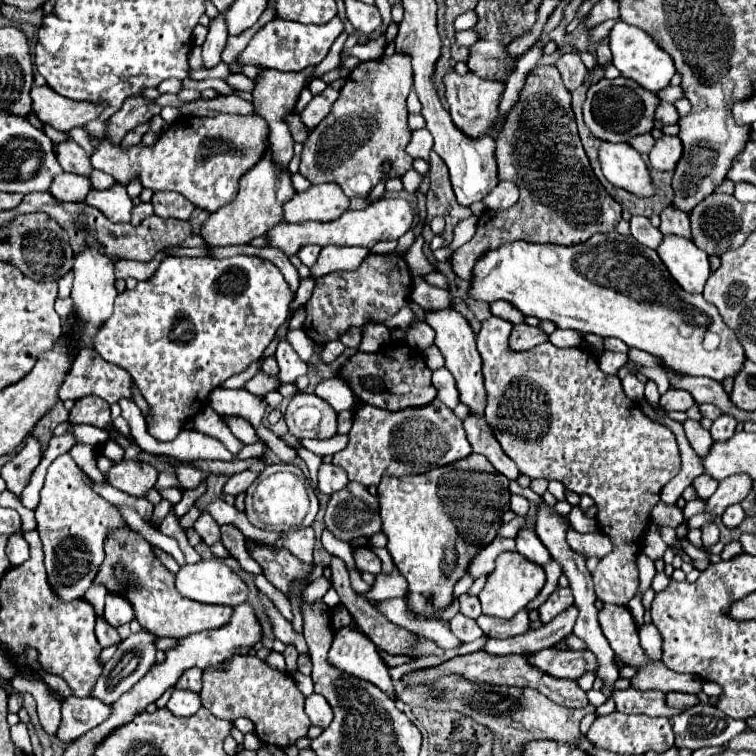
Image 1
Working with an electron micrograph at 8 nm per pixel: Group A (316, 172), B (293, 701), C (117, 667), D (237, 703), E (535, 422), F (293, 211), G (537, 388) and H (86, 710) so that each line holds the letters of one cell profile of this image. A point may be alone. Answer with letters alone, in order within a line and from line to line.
A
B D
C
E G
F
H

